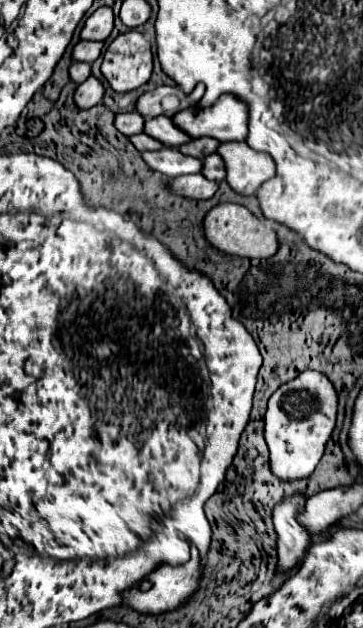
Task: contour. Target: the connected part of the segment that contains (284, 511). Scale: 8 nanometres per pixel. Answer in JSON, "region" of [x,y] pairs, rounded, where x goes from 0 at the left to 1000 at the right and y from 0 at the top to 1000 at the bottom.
{"region":[[[804,790],[755,809],[755,838],[766,850],[766,914],[804,908],[854,866],[854,850],[815,831],[815,818],[826,815],[837,796],[837,790]]]}

